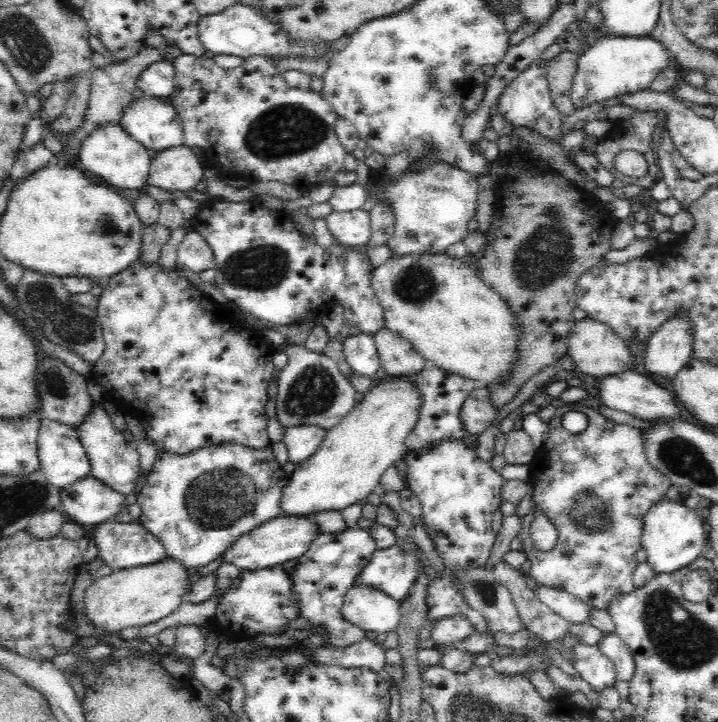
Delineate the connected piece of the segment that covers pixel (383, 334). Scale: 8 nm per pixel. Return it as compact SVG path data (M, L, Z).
M383 327L373 336L380 366L390 377L406 377L424 366L424 359L417 350L394 332Z

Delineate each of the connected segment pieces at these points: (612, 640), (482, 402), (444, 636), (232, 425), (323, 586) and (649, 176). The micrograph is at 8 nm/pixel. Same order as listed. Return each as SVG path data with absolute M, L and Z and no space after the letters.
M615 632L602 633L596 647L614 663L616 680L629 681L632 678L635 668L634 657L629 646Z
M478 385L461 407L462 426L470 435L479 436L496 418L497 410L491 404L486 386Z
M463 614L438 618L430 626L429 644L440 648L448 645L449 642L464 640L475 631L474 625Z
M135 261L128 266L127 270L122 270L122 273L116 274L111 278L110 283L104 288L102 295L97 300L95 311L102 324L106 348L103 350L98 362L93 365L90 380L103 386L106 399L115 404L122 414L138 417L144 422L146 425L146 437L155 442L159 452L188 454L201 448L218 447L224 442L254 447L255 449L268 447L272 444L268 440L268 435L266 435L268 416L266 416L265 406L269 401L266 388L268 388L270 378L272 378L272 374L276 370L271 361L272 356L275 354L276 346L264 338L260 328L249 331L230 306L215 303L200 292L194 284L194 277L184 274L179 269L170 270L162 268L158 264L146 265Z
M355 526L342 532L320 532L307 551L297 558L298 565L290 574L291 596L294 597L295 604L299 605L299 615L302 618L308 618L318 628L322 626L328 630L330 636L326 638L330 646L353 645L364 639L365 632L362 629L340 616L340 606L354 578L366 566L376 549L376 541L372 539L369 530Z
M638 111L630 118L616 121L593 151L600 164L614 175L617 172L614 158L622 150L635 150L642 154L648 164L648 172L636 183L641 189L651 188L658 181L658 174L660 174L657 156L652 151L652 140L654 140L652 134L658 124L658 117L656 117L658 113L657 111Z

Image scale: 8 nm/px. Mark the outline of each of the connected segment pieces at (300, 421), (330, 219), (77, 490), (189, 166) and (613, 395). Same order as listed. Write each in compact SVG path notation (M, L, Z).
M287 345L285 354L287 356L287 364L279 369L276 380L278 394L276 394L276 400L274 400L274 406L276 407L274 417L284 429L314 425L329 431L338 422L341 422L350 410L353 410L353 407L358 402L359 395L357 395L346 376L340 372L338 366L328 355L310 352L303 345Z
M362 209L332 211L324 218L332 237L343 246L362 246L370 238L370 215Z
M92 475L60 488L60 511L67 519L91 527L113 520L124 502L123 494L96 480Z
M180 145L159 151L151 159L146 184L174 194L194 194L204 167L190 147Z
M624 370L618 374L609 374L608 377L598 378L595 388L598 391L600 403L608 409L614 409L644 421L674 421L674 418L682 418L682 408L678 406L677 400L672 398L672 394L638 372Z

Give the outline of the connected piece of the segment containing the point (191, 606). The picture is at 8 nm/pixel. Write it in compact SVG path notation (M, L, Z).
M214 591L208 600L198 604L184 600L172 614L166 615L158 620L158 622L141 626L139 638L143 639L146 636L154 636L160 630L164 630L164 628L176 628L180 625L199 625L205 627L208 618L214 616L218 600L221 596L222 594L216 594Z

